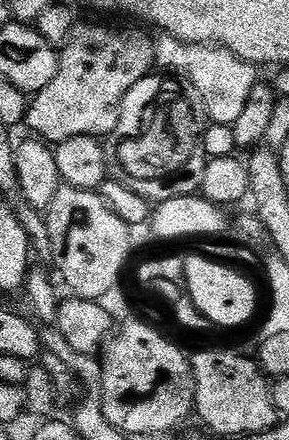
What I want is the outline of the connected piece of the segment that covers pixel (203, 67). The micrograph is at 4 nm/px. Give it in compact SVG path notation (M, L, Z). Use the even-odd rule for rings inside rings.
M160 38L156 40L156 63L169 73L179 74L194 86L194 90L198 90L204 103L204 115L215 124L230 126L237 121L246 106L249 91L258 83L257 67L240 60L223 46L188 44L184 40Z

